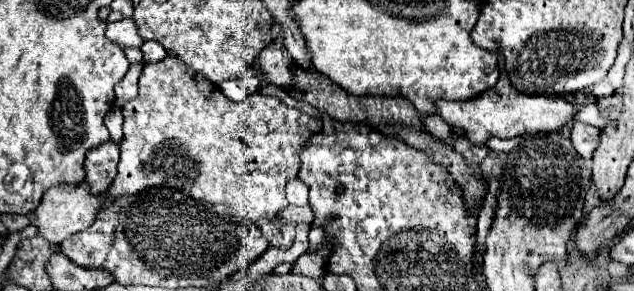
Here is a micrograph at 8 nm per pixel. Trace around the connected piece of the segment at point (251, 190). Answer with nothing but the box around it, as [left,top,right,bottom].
[33,57,321,245]

